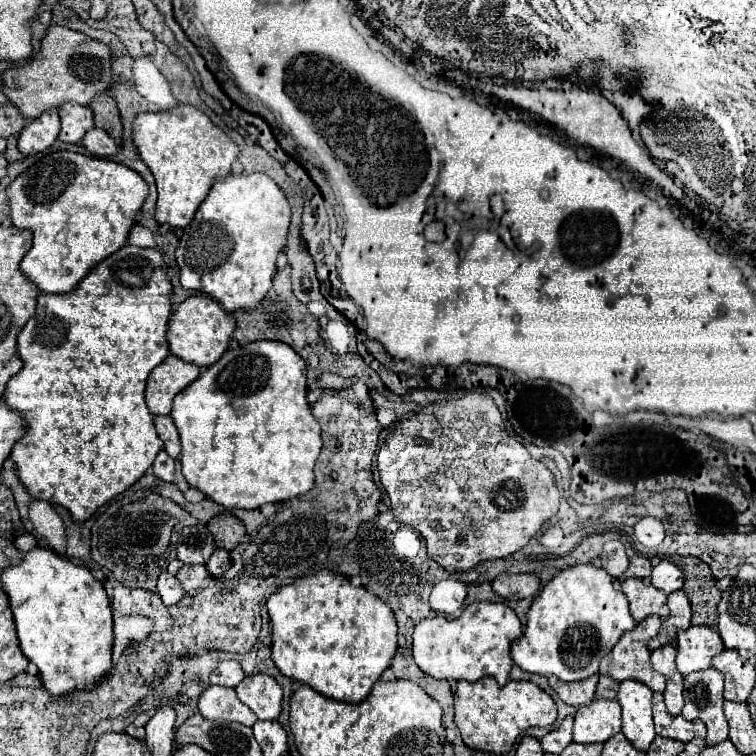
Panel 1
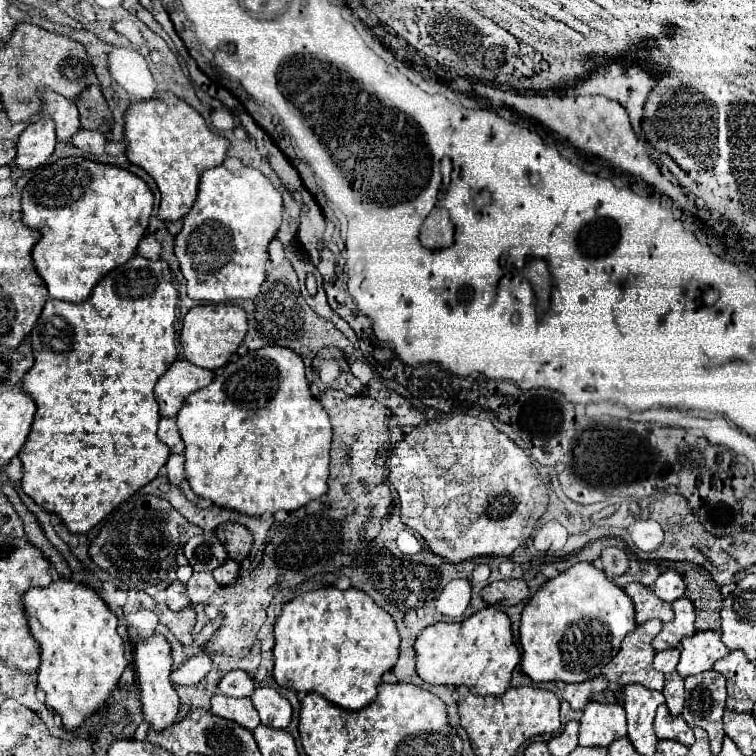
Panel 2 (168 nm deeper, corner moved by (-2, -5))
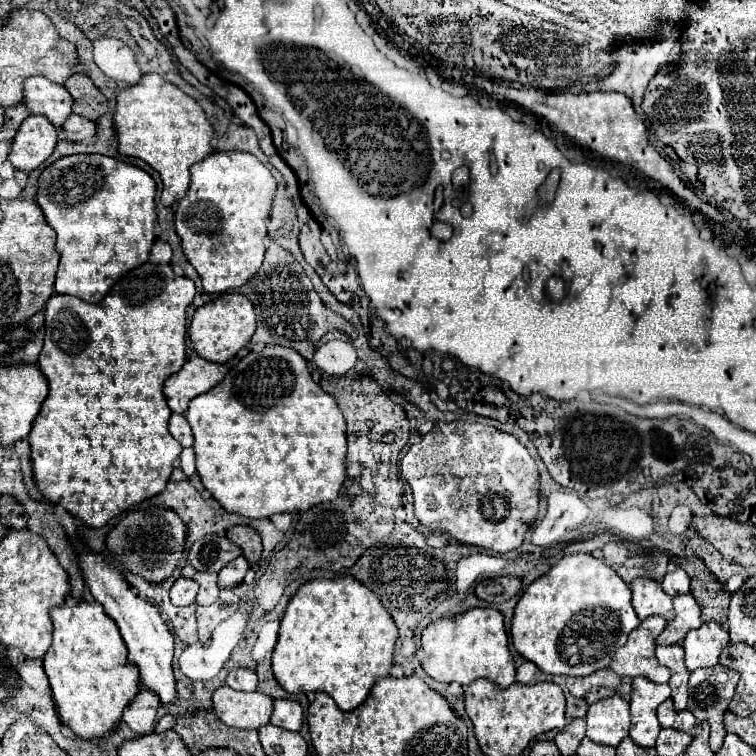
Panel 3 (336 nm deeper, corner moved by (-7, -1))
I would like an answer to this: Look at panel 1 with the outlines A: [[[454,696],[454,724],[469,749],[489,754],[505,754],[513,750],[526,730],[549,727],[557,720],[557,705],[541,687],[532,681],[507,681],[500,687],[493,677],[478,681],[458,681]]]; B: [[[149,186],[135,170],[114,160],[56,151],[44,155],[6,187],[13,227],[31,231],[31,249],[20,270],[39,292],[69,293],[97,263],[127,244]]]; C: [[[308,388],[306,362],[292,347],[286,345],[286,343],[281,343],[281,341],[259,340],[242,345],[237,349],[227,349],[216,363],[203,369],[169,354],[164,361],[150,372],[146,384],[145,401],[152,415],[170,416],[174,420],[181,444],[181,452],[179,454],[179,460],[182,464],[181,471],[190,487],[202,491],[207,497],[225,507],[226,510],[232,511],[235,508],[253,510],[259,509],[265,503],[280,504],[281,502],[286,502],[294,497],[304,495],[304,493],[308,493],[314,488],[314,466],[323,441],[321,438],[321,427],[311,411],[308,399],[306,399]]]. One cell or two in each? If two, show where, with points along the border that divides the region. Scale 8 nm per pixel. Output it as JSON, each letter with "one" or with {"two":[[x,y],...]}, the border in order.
{"A":"one","B":"one","C":{"two":[[202,369],[196,378],[172,400],[169,415]]}}

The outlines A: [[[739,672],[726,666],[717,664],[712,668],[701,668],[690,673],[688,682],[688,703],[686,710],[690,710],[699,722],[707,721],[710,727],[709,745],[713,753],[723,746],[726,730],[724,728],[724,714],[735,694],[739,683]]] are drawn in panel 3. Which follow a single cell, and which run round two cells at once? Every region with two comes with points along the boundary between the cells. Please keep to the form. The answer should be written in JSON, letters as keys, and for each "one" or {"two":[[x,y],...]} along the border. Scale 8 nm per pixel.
{"A":"one"}

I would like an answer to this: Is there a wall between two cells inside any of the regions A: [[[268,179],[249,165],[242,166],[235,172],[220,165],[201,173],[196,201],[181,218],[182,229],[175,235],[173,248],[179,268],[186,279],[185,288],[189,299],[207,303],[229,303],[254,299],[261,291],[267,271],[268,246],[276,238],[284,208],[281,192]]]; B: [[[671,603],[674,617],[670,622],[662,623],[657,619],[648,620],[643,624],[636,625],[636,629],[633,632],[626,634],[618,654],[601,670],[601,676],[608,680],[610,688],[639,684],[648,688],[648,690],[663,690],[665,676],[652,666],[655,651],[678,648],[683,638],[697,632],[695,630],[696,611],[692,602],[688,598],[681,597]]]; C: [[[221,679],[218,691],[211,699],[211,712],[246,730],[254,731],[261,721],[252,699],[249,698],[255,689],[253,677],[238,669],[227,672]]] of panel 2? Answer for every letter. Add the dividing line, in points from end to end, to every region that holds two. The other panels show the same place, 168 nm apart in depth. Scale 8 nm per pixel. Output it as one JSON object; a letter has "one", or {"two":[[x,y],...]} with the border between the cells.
{"A":"one","B":{"two":[[663,623],[661,629],[651,640],[651,645],[655,650]]},"C":{"two":[[217,693],[220,692],[234,697],[248,697]]}}

